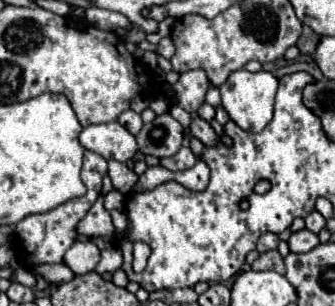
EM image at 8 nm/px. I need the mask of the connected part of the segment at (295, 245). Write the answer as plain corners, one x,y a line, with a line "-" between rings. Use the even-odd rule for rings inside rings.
301,229
289,237
289,247
293,253
307,253
317,245
319,245
319,235
309,229

